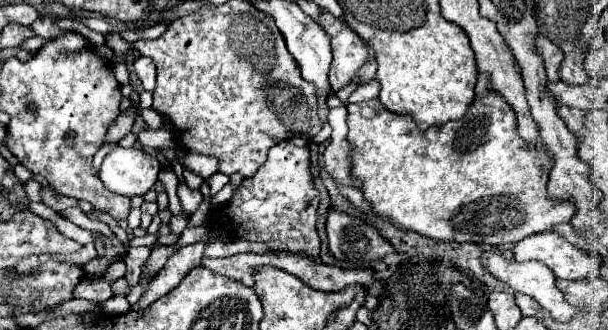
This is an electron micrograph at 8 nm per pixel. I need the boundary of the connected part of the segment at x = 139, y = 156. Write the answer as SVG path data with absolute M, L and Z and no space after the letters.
M115 148L103 160L99 176L103 184L121 196L141 196L155 186L159 160L145 150Z

